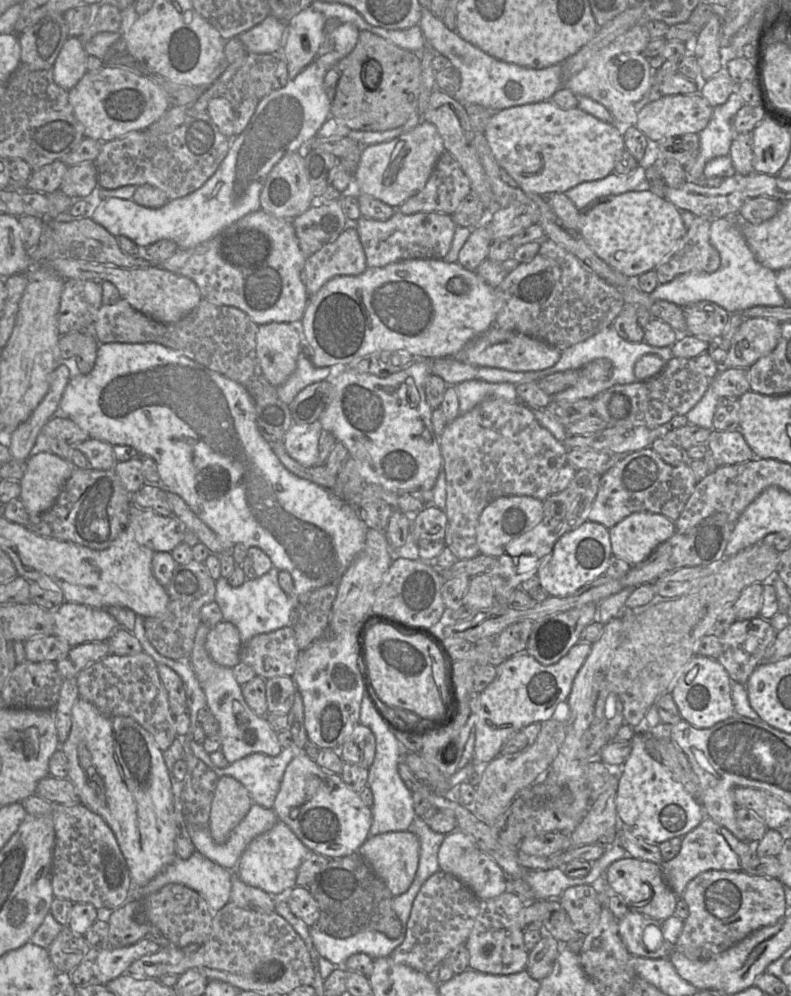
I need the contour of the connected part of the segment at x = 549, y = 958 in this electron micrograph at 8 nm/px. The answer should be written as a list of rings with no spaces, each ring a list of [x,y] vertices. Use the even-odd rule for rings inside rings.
[[[542,931],[540,941],[529,952],[525,971],[535,980],[543,980],[553,969],[560,945],[558,940]]]

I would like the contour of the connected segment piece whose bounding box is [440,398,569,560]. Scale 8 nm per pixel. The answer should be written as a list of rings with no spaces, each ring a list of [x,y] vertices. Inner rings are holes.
[[[487,398],[447,424],[440,437],[440,450],[447,486],[444,509],[447,526],[443,541],[458,560],[471,559],[480,554],[476,528],[487,505],[506,496],[530,496],[545,500],[550,495],[551,480],[567,464],[569,452],[562,442],[538,423],[529,406],[522,402],[508,402],[502,398]]]

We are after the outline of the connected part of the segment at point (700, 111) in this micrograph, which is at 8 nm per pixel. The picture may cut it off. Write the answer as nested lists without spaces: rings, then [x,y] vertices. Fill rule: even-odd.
[[[700,93],[661,96],[638,111],[635,127],[651,142],[659,142],[685,134],[699,134],[708,126],[713,109]]]

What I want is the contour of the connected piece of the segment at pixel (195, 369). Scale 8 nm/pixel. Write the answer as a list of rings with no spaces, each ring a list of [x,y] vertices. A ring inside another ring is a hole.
[[[100,343],[95,365],[89,374],[79,374],[71,379],[64,391],[59,410],[55,416],[68,418],[75,422],[89,437],[104,441],[112,446],[128,445],[133,447],[138,455],[147,455],[157,464],[160,483],[163,489],[179,495],[190,509],[216,534],[224,540],[246,544],[263,550],[271,559],[273,568],[256,579],[246,579],[239,587],[232,587],[226,578],[220,577],[216,581],[215,602],[221,609],[223,620],[232,623],[238,629],[243,644],[252,637],[262,633],[273,632],[290,625],[294,621],[294,612],[297,610],[297,597],[314,589],[339,582],[348,567],[363,550],[368,526],[360,518],[357,508],[310,480],[300,478],[291,473],[274,453],[271,444],[260,434],[256,424],[255,403],[248,391],[241,384],[210,370],[206,366],[193,361],[171,348],[158,343]],[[285,570],[290,573],[294,582],[296,598],[287,595],[278,583],[278,573]]]

